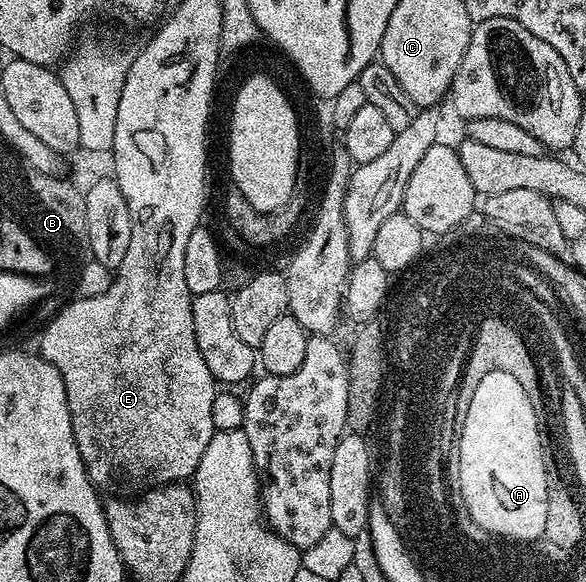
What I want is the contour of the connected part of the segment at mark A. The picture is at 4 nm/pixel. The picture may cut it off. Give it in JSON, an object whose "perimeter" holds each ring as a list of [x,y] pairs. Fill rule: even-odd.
{"perimeter":[[[485,375],[480,381],[480,385],[476,385],[476,393],[472,393],[472,401],[468,405],[465,415],[461,416],[462,436],[459,436],[458,442],[461,445],[460,453],[460,499],[463,506],[466,507],[473,521],[473,526],[486,527],[486,531],[490,535],[499,535],[502,539],[515,539],[518,543],[530,543],[541,540],[545,533],[545,524],[542,520],[546,517],[546,491],[545,476],[542,473],[541,452],[544,450],[542,443],[542,435],[540,425],[536,421],[536,409],[532,409],[532,401],[528,399],[528,393],[524,393],[524,387],[514,382],[514,379],[508,375]]]}

